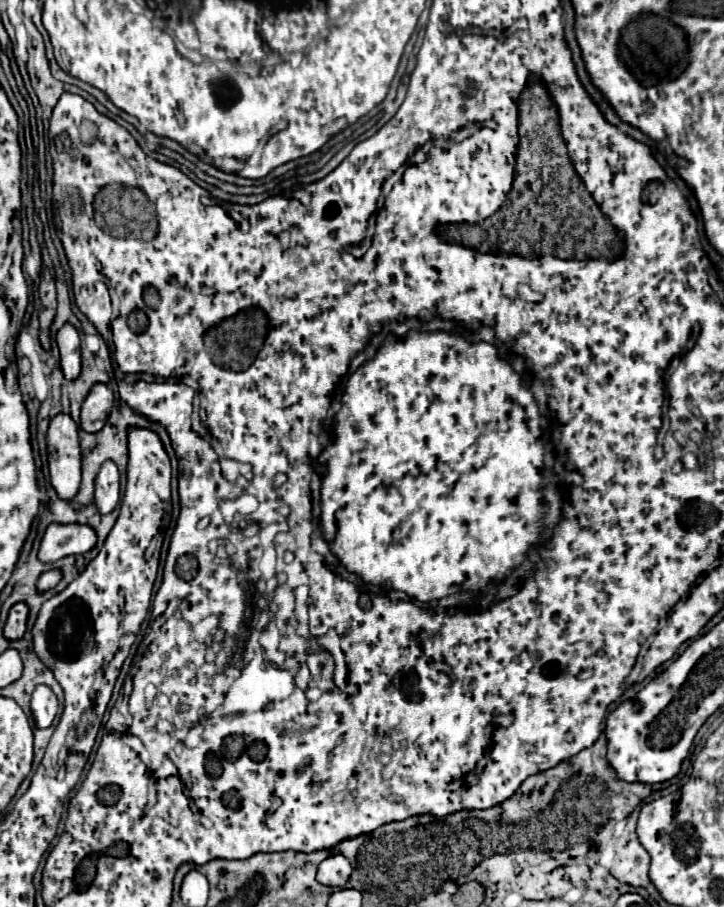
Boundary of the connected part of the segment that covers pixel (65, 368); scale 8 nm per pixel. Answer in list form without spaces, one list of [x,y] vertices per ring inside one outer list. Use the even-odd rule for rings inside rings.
[[[64,324],[58,334],[56,342],[60,348],[60,366],[66,380],[76,380],[80,376],[80,334],[72,324]]]

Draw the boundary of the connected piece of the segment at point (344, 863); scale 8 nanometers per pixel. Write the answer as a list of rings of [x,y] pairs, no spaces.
[[[330,856],[318,868],[318,882],[334,888],[342,888],[352,874],[352,866],[344,856]]]

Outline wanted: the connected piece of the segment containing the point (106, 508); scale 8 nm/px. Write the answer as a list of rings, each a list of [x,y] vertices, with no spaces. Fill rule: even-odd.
[[[104,462],[96,476],[96,506],[100,514],[110,514],[120,502],[120,484],[118,484],[118,468],[110,462]]]

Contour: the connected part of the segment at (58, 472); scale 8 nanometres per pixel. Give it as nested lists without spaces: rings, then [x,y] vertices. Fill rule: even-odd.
[[[58,414],[48,428],[48,464],[52,487],[62,500],[72,500],[80,488],[78,426],[68,414]]]

